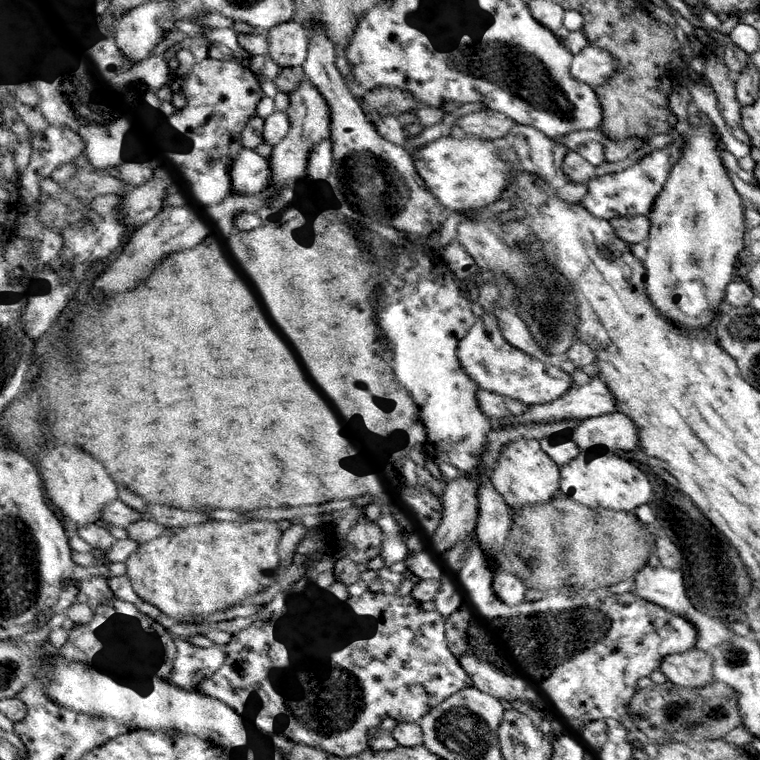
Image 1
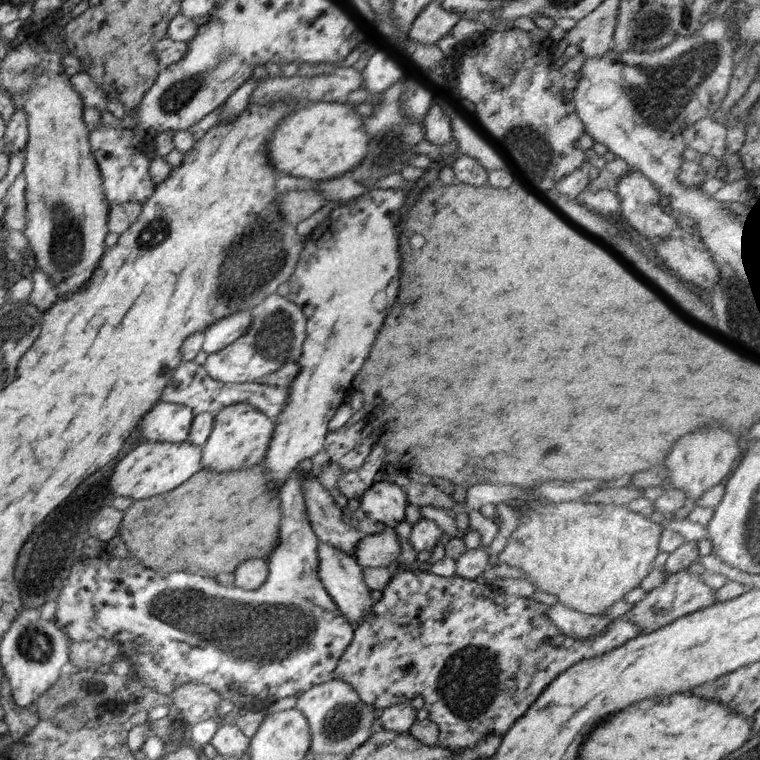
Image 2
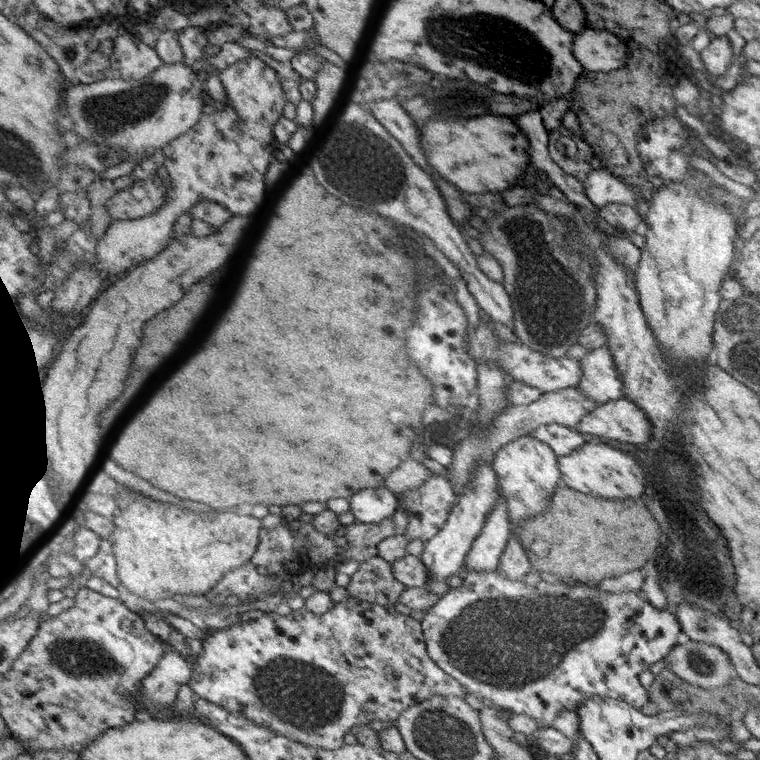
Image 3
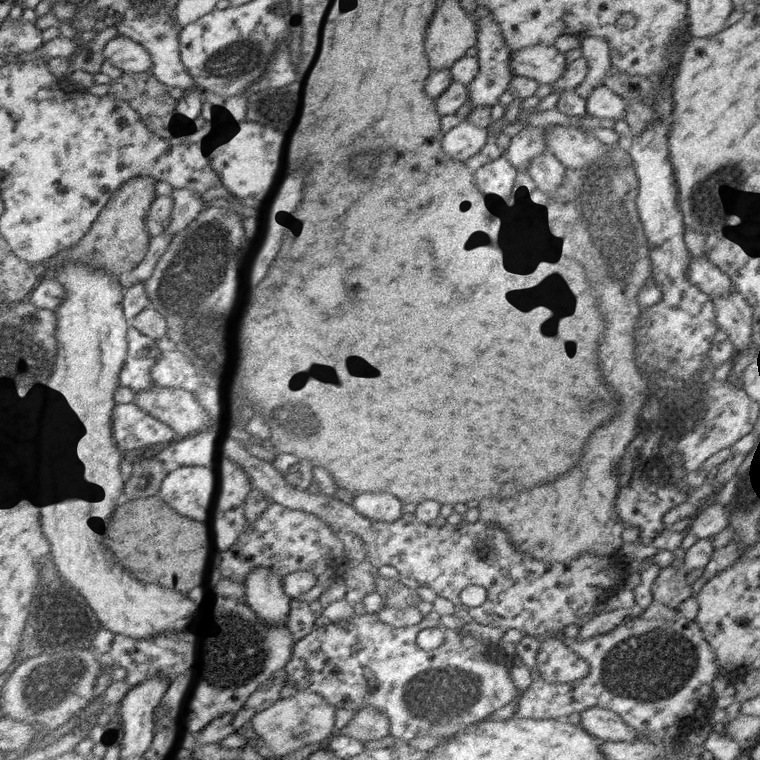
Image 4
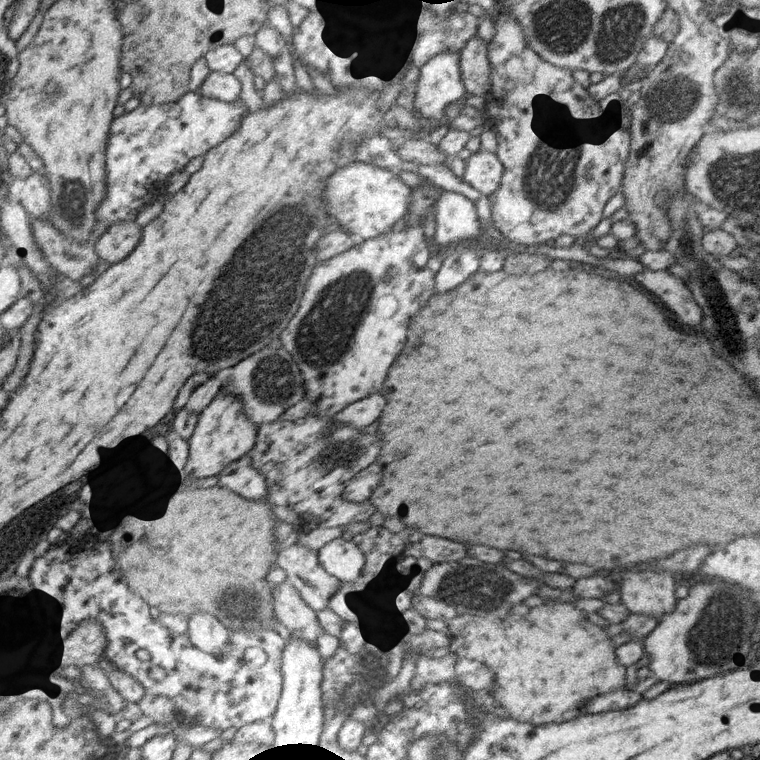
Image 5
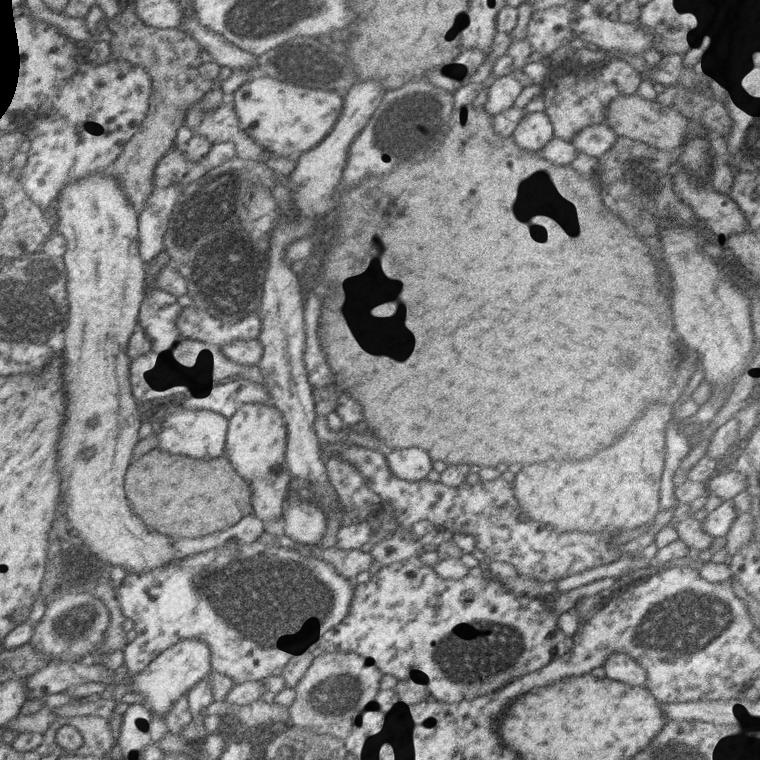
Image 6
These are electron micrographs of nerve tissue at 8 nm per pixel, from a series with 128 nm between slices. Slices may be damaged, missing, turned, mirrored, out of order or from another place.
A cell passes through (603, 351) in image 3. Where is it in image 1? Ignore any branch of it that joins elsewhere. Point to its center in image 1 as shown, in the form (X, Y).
(588, 397)

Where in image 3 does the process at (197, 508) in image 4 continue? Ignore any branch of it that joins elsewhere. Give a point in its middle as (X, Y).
(595, 470)

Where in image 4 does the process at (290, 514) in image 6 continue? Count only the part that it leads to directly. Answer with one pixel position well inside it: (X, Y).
(264, 595)

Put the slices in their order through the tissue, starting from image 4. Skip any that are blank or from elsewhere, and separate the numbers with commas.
4, 6, 3, 1, 2, 5

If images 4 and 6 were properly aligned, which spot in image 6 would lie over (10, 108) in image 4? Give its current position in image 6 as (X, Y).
(31, 59)

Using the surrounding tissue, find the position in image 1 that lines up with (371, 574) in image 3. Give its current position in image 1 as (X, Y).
(396, 570)

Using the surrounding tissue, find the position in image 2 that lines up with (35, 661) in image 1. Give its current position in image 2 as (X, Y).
(759, 614)

